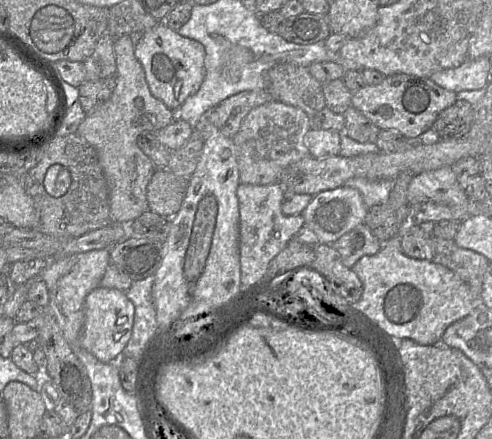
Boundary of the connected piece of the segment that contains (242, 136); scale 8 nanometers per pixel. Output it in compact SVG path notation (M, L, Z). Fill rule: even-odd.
M271 100L253 108L233 137L240 182L252 185L279 183L287 166L310 155L305 143L309 129L309 116L297 107Z

